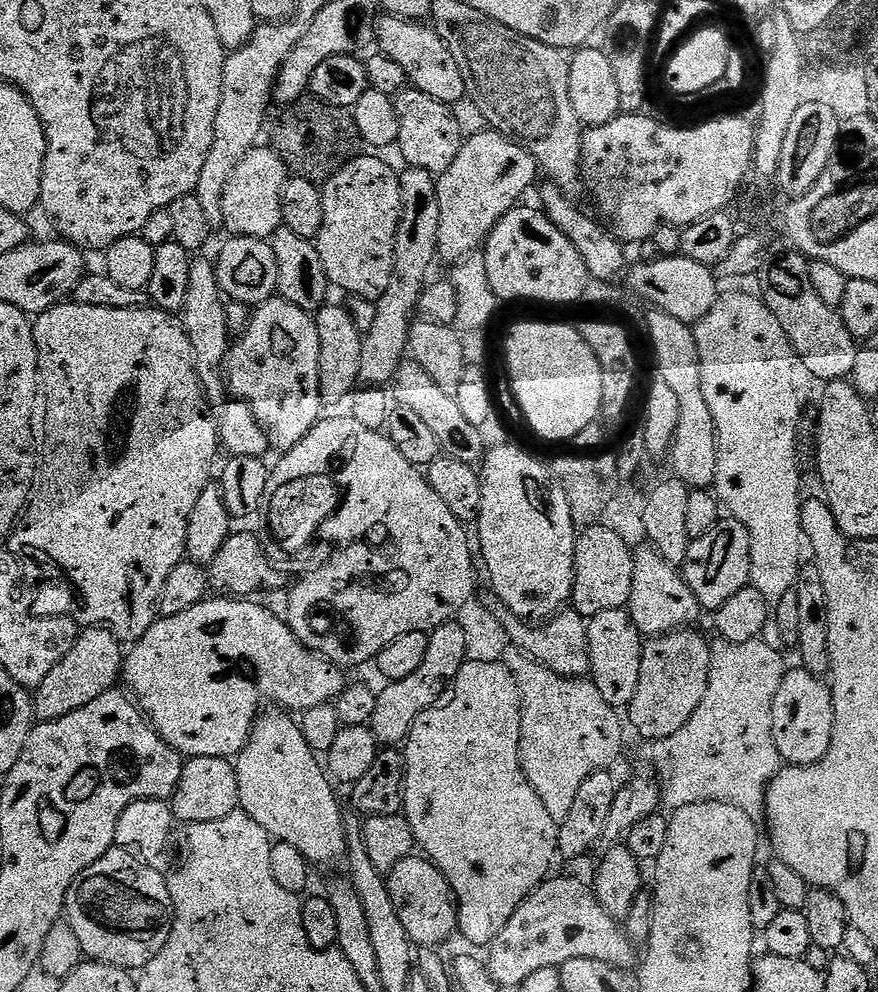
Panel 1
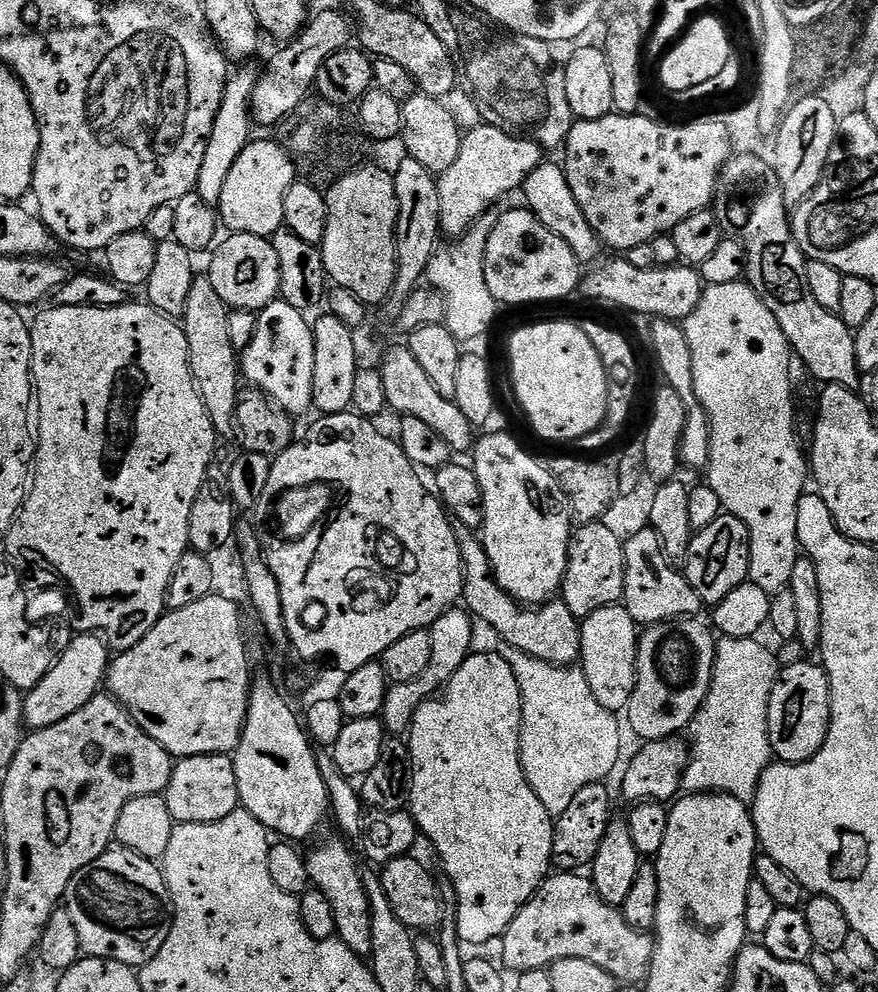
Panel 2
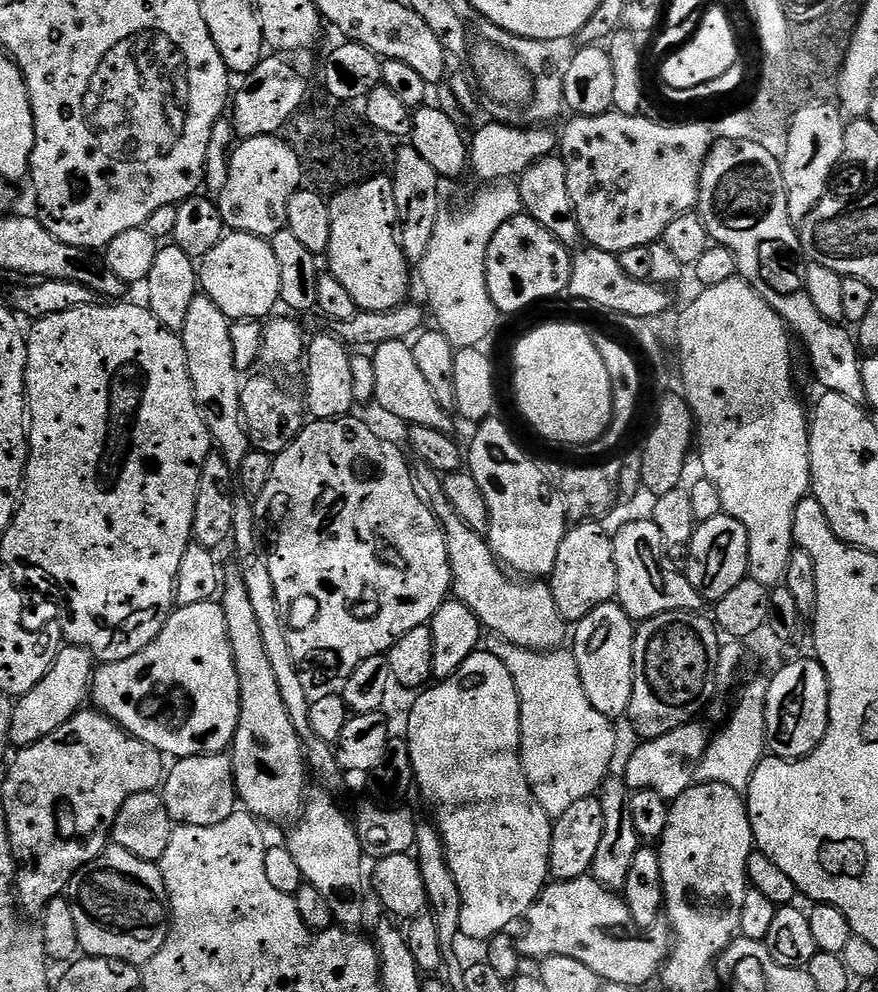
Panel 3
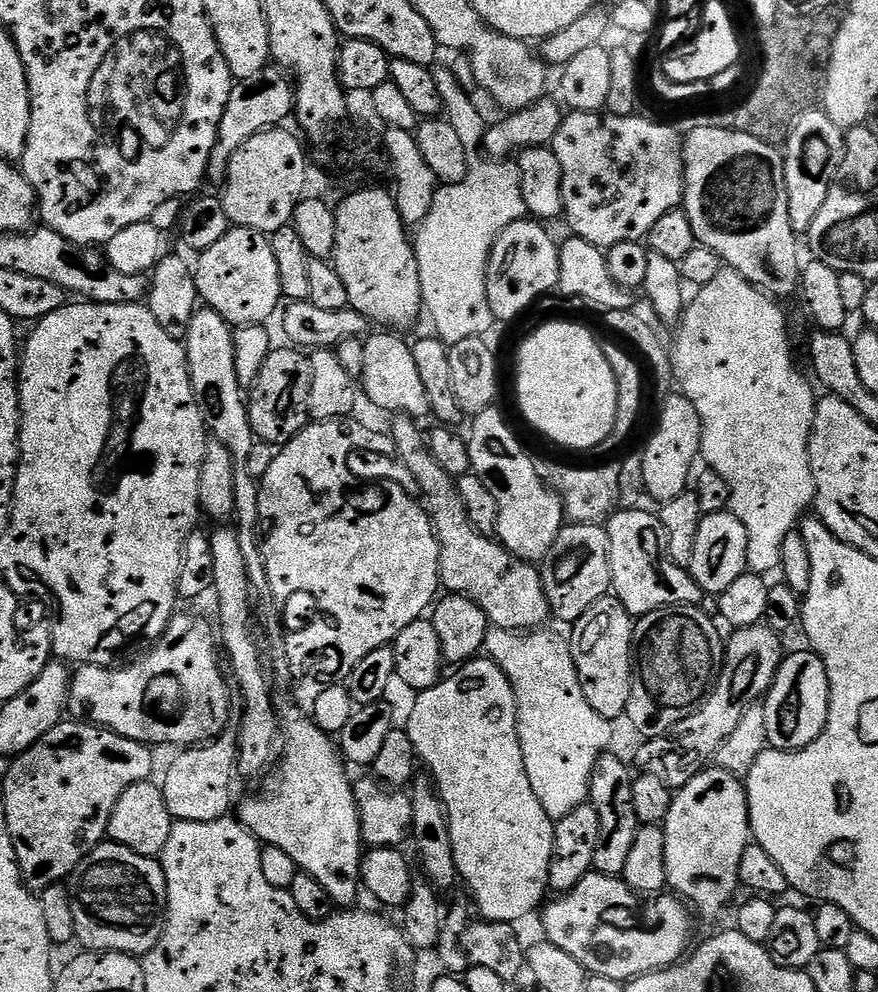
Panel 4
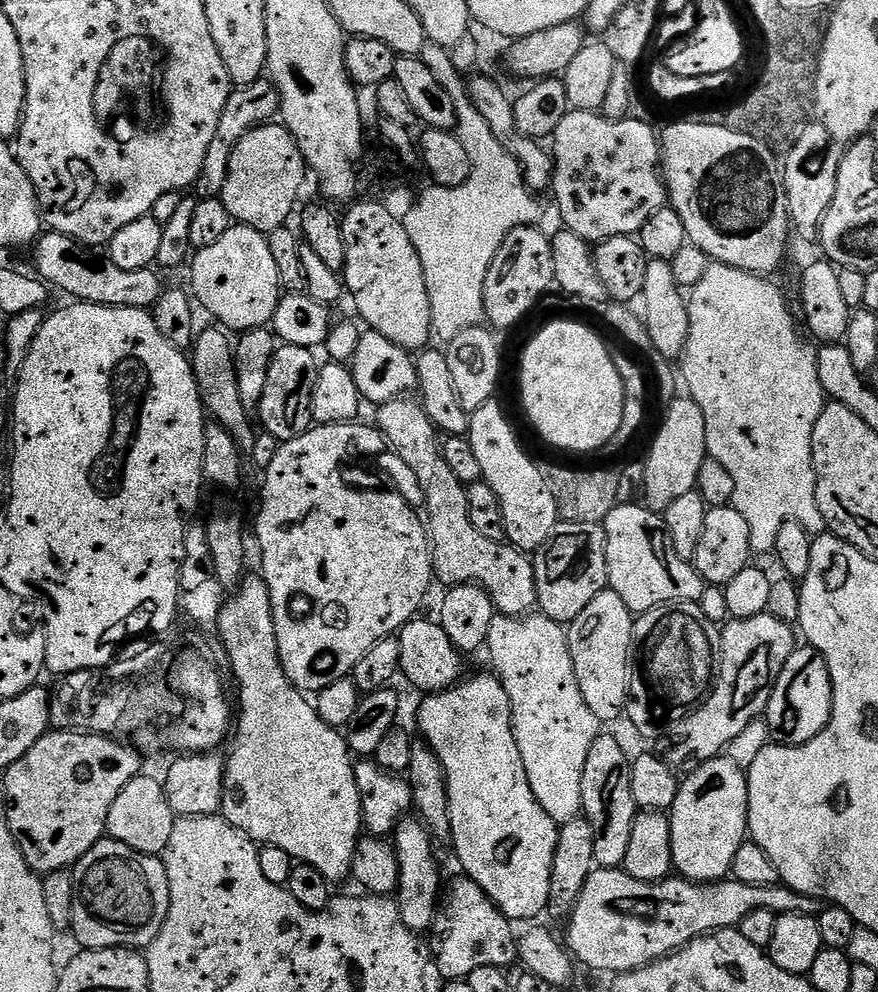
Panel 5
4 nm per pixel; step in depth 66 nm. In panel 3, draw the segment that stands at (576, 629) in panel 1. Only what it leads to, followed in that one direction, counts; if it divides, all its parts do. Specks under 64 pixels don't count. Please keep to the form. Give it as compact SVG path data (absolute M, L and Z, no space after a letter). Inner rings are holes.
M417 467L414 479L416 487L420 489L420 496L431 506L432 513L440 519L448 539L452 571L451 595L466 606L470 606L470 610L474 610L474 614L480 620L481 629L488 631L489 628L493 637L510 642L519 648L528 648L532 652L563 649L570 636L570 624L562 618L558 602L554 602L551 583L521 582L509 575L492 553L492 547L488 545L487 539L470 530L470 526L466 526L466 522L458 518L456 507L444 492L441 477L433 468Z

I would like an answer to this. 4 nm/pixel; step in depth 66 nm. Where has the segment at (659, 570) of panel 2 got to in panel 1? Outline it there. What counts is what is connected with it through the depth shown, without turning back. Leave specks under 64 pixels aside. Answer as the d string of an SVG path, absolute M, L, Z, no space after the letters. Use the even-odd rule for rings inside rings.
M654 550L648 552L637 551L634 556L634 586L628 599L626 609L632 617L634 626L639 630L641 637L665 636L667 632L687 629L695 625L702 611L698 598L690 590L690 586L684 581L683 575L678 571L677 565L667 564Z

